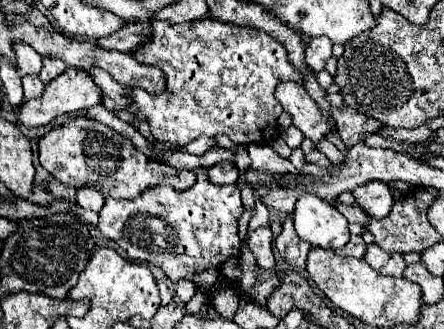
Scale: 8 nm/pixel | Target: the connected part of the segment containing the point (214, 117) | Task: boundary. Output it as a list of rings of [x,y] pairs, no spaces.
[[[213,18],[185,24],[153,20],[149,38],[131,56],[163,72],[165,92],[149,94],[133,86],[127,88],[129,100],[149,120],[155,140],[177,146],[189,144],[201,134],[225,134],[235,144],[269,142],[277,136],[277,118],[283,112],[275,98],[277,82],[301,82],[301,74],[287,60],[287,50],[269,34],[249,26],[221,24]]]

